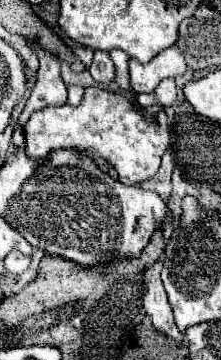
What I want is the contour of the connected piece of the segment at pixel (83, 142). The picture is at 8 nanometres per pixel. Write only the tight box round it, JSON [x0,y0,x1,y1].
[24,88,170,186]

